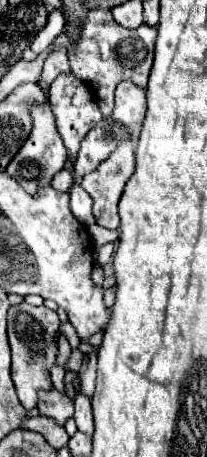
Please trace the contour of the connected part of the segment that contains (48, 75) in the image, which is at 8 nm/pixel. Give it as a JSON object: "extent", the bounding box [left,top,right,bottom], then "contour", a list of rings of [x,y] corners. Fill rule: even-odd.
{"extent":[42,50,70,94],"contour":[[[58,50],[58,52],[52,52],[46,62],[44,62],[44,72],[42,72],[42,92],[48,94],[48,88],[50,84],[54,82],[54,78],[58,74],[68,74],[70,72],[70,66],[68,66],[68,56],[64,54],[64,50]]]}

